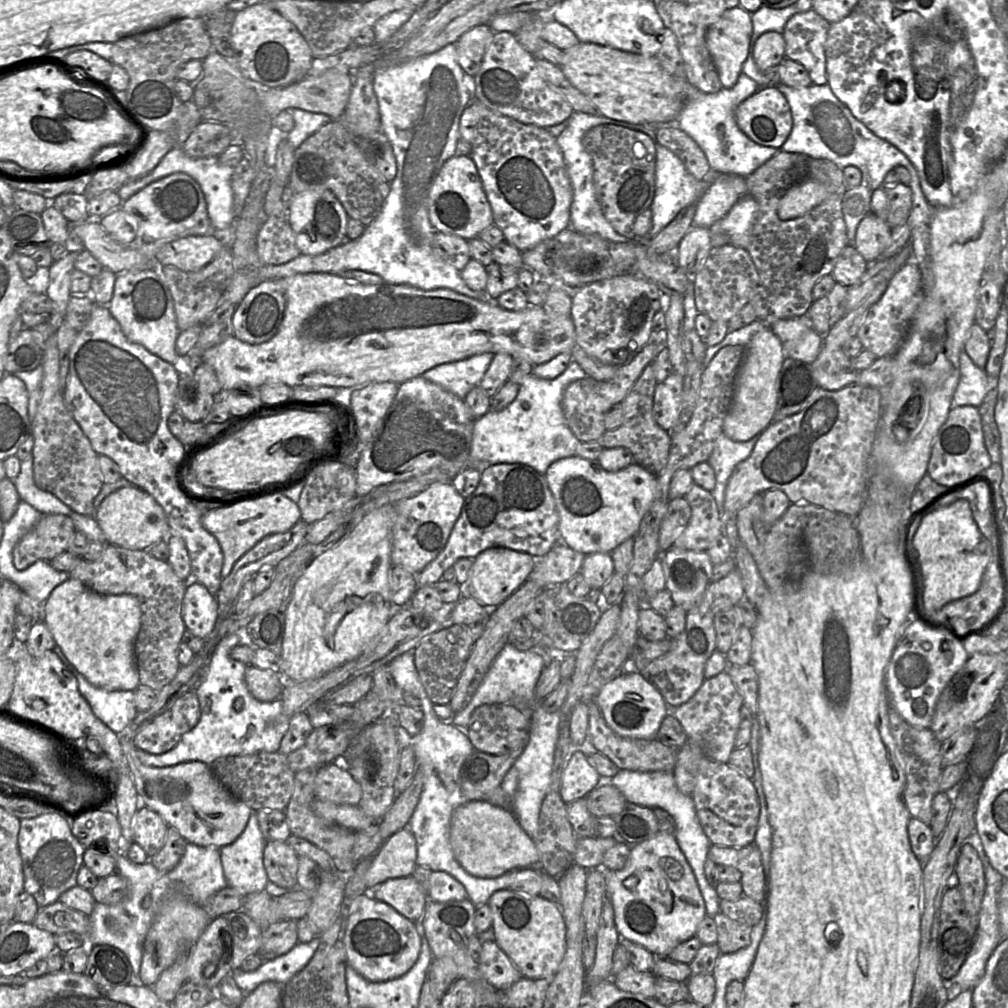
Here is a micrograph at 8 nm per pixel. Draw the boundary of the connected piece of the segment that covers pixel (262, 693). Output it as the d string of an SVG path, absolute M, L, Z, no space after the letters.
M254 665L246 666L244 680L251 695L261 702L280 698L286 683L280 673Z

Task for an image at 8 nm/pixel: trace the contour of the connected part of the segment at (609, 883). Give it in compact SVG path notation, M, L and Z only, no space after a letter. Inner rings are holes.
M658 831L652 838L631 846L626 865L620 870L605 869L605 880L606 894L613 904L615 925L622 940L639 944L655 956L668 957L678 944L694 937L698 925L707 915L694 872L673 833Z

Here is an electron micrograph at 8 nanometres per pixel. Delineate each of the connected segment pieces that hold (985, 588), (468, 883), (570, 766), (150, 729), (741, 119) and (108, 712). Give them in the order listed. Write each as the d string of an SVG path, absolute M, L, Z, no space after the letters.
M993 553L979 589L972 595L951 601L935 612L935 619L958 633L978 628L998 609L1002 596L1002 582Z
M425 689L413 690L413 694L421 701L420 709L424 714L424 725L421 732L409 736L402 731L403 745L409 744L415 753L416 769L422 772L423 789L419 802L412 814L408 829L413 833L417 846L417 865L424 866L432 872L442 871L461 882L470 901L477 907L487 904L492 894L501 889L509 889L511 872L496 878L480 878L469 874L455 859L449 841L449 827L453 811L463 803L469 802L461 790L460 769L474 747L467 735L452 722L440 720L434 710L433 703Z
M573 751L563 771L560 797L565 803L586 797L602 781L589 757L582 751Z
M196 690L179 697L166 711L143 725L133 738L135 746L151 754L174 748L182 736L196 726L201 710Z
M776 85L760 87L735 111L739 128L754 142L780 149L793 125L790 105Z
M57 644L53 648L54 653L60 658L63 664L74 674L77 679L78 689L82 696L89 703L95 716L106 724L112 731L117 734L123 734L127 727L133 722L138 714L135 705L135 691L132 690L107 690L96 687L89 683L86 678L73 666L67 659L60 646Z

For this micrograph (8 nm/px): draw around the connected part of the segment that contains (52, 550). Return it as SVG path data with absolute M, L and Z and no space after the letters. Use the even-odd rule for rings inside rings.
M44 514L15 545L14 566L17 570L24 570L37 560L52 560L58 554L67 551L75 532L70 516Z

